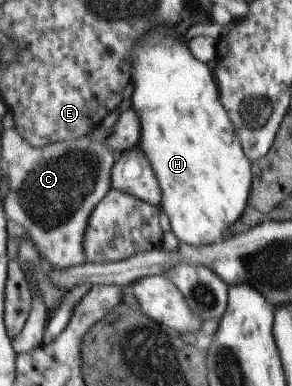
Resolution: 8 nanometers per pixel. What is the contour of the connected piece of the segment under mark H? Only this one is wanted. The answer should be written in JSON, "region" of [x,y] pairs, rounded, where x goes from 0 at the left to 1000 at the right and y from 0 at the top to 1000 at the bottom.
{"region":[[[541,70],[466,101],[452,148],[452,282],[486,334],[469,378],[500,402],[551,492],[551,541],[582,565],[592,609],[637,635],[719,635],[757,624],[829,562],[863,495],[860,417],[836,399],[747,251],[729,189],[651,137],[644,109],[592,70]]]}

